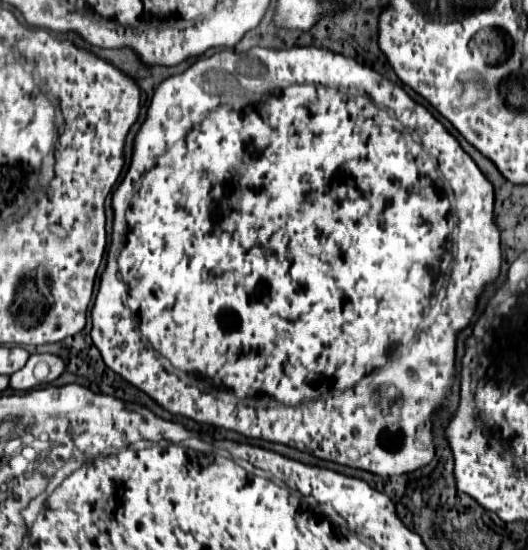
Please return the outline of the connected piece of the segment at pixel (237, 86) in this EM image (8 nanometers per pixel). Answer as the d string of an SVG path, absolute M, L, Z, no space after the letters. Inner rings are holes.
M255 47L255 49L251 49L251 51L249 51L249 53L247 53L247 59L245 59L245 57L239 57L239 59L237 59L237 53L233 53L233 51L227 51L227 49L225 49L225 51L219 51L219 53L215 53L215 55L211 55L211 57L207 57L207 59L205 59L205 57L201 57L201 59L197 59L197 61L195 61L195 63L193 63L193 65L191 65L191 67L189 67L189 69L187 69L187 71L185 71L185 73L179 73L179 75L171 75L171 77L169 77L169 79L165 79L165 81L163 81L163 83L161 83L161 85L159 85L159 87L157 87L157 89L155 89L155 95L153 95L153 101L151 101L151 105L149 105L149 109L147 109L147 117L145 117L145 121L143 121L143 125L141 125L141 129L139 129L139 133L137 133L137 135L135 135L135 141L134 141L134 146L133 146L133 153L132 153L132 159L131 159L131 164L130 164L130 167L129 167L129 168L128 168L128 170L127 170L127 173L126 173L126 175L125 175L125 179L123 179L123 181L121 181L121 184L120 184L120 185L119 185L119 187L118 187L118 188L117 188L117 190L116 190L116 191L114 191L114 192L113 192L113 196L112 196L112 209L113 209L113 211L114 211L114 219L113 219L113 229L119 229L119 231L115 231L115 233L113 233L113 237L115 237L115 239L113 239L113 241L115 241L115 243L117 243L117 241L121 241L121 239L123 239L123 235L125 235L125 232L127 232L127 243L125 243L125 249L121 249L121 253L119 253L119 255L117 255L117 257L116 257L116 256L115 256L115 254L114 254L114 253L113 253L113 249L109 249L109 253L108 253L108 257L107 257L107 265L105 265L105 271L103 271L103 273L102 273L102 275L101 275L101 281L100 281L100 288L99 288L99 293L97 293L97 301L95 301L95 305L93 305L93 309L91 309L91 321L93 321L93 329L91 329L91 339L93 339L93 345L95 345L95 347L97 347L97 349L99 349L99 353L101 353L101 357L103 357L103 361L105 361L105 365L107 365L107 367L109 367L109 369L113 369L113 371L115 371L115 373L117 373L117 375L121 375L121 377L123 377L123 379L125 379L125 381L129 381L129 383L131 383L131 385L135 385L135 387L137 387L137 389L141 389L141 391L143 391L143 393L147 393L147 395L149 395L149 397L151 397L151 399L153 399L153 401L155 401L155 403L157 403L157 405L161 405L161 407L163 407L163 409L167 409L167 411L169 411L169 413L177 413L177 415L185 415L185 417L189 417L189 419L193 419L193 421L197 421L197 423L207 423L207 425L213 425L213 427L223 427L223 429L231 429L231 431L237 431L237 433L241 433L241 435L245 435L245 437L253 437L253 439L265 439L265 441L271 441L271 443L283 443L283 445L289 445L289 447L295 447L295 449L299 449L299 451L307 451L307 453L313 453L313 455L317 455L317 457L321 457L321 459L327 459L327 461L335 461L335 463L341 463L341 465L349 465L349 467L357 467L357 469L363 469L363 471L369 471L369 473L375 473L375 475L405 475L405 473L413 473L413 471L417 471L417 469L421 469L421 467L425 467L425 465L427 465L427 463L431 463L431 459L433 459L433 457L435 457L435 437L433 437L433 423L431 423L431 419L433 419L433 413L435 413L435 411L437 411L437 409L441 409L441 405L443 405L443 401L445 401L445 397L447 397L447 393L449 393L449 391L451 391L451 385L453 385L453 377L455 377L455 339L457 339L457 333L459 333L459 331L463 331L463 329L465 329L465 327L467 327L467 325L469 325L469 323L471 323L471 317L473 317L473 315L475 315L475 309L477 309L477 303L479 303L479 297L481 297L481 293L483 293L483 291L485 291L485 287L487 287L487 285L489 285L489 283L493 283L493 281L495 281L495 279L497 279L497 277L499 277L499 269L501 269L501 245L499 245L499 229L497 229L497 227L495 227L495 213L493 213L493 187L491 187L491 183L489 183L489 181L487 181L487 177L485 177L485 175L483 175L483 173L481 173L481 171L479 171L479 167L477 167L477 165L475 165L475 161L473 161L473 159L471 159L471 157L469 157L469 155L467 155L467 153L465 153L465 151L463 151L463 149L461 149L461 145L459 145L459 141L457 141L457 139L455 139L455 137L453 137L453 135L451 135L451 133L449 133L449 131L447 131L447 129L445 129L445 127L443 127L443 125L441 125L441 123L439 123L439 121L437 121L437 119L435 119L435 117L433 117L433 115L431 115L431 113L429 113L429 111L427 111L427 109L425 109L425 107L423 107L423 105L419 105L419 103L415 103L415 101L413 101L413 99L411 99L411 97L409 97L409 95L407 95L407 93L405 93L405 91L403 91L403 89L401 89L401 87L399 87L399 85L395 85L395 83L391 83L391 81L389 81L389 79L385 79L385 77L381 77L381 75L379 75L379 73L377 73L377 71L373 71L373 69L369 69L369 67L365 67L365 65L359 65L359 63L357 63L357 61L355 61L355 59L351 59L351 57L345 57L345 55L339 55L339 53L333 53L333 51L329 51L329 49L317 49L317 47L291 47L291 49L259 49L259 47ZM249 59L255 59L255 75L253 75L253 71L249 71L249 63L251 63L251 61L249 61ZM140 179L141 179L141 187L139 187L139 191L137 191L137 193L135 193L135 192L134 192L134 185L135 185L135 184L136 184L136 182L138 182L138 180L140 180ZM443 179L445 179L445 181L447 181L447 183L449 183L449 187L451 187L451 191L453 191L453 201L451 201L451 199L449 199L449 195L447 195L447 193L445 193L445 189L443 189L443 185L441 185L441 183L443 183ZM445 271L449 271L449 287L447 287L447 297L445 297L445 299L443 299L443 309L441 309L441 313L439 313L439 315L437 315L437 319L435 319L435 323L433 323L433 325L431 325L431 327L427 327L427 329L425 329L425 331L421 331L421 333L419 333L419 335L417 335L417 351L415 351L415 349L413 349L413 355L417 355L417 359L415 359L415 357L413 357L413 359L409 359L409 361L411 361L411 363L409 363L409 361L405 361L405 359L403 359L403 357L399 357L399 369L397 369L397 371L405 371L405 377L395 377L395 379L387 379L387 377L385 377L385 381L383 381L383 383L385 383L385 385L383 385L383 391L381 391L381 389L375 389L375 387L371 387L371 385L369 385L369 379L367 379L367 381L365 381L365 383L363 383L363 385L365 385L365 389L361 389L361 387L355 387L355 383L357 383L357 385L359 385L359 383L361 383L361 381L363 381L363 379L365 379L365 377L367 377L367 375L371 375L371 373L373 373L373 371L379 371L379 367L383 367L383 365L385 365L385 363L387 363L387 361L389 361L389 359L387 359L387 355L389 355L389 353L391 353L391 351L393 351L393 347L395 347L395 345L399 345L399 347L397 347L397 355L407 355L407 351L409 351L409 345L411 345L411 343L407 343L407 341L409 341L409 339L411 339L411 333L417 333L417 323L421 323L421 313L423 313L423 309L425 309L425 307L427 307L427 305L429 305L429 303L431 303L431 295L435 295L435 292L436 292L436 289L435 289L435 286L434 286L434 281L435 281L435 277L437 277L437 275L439 275L439 273L445 273ZM161 355L163 355L163 357L165 357L165 359L167 359L167 361L169 361L169 363L171 363L171 365L173 365L173 367L175 367L175 369L177 369L177 371L181 371L181 373L185 373L185 377L183 377L183 379L181 379L181 377L179 377L179 375L173 375L173 373L171 373L171 371L167 371L167 369L165 369L165 367L161 367Z

